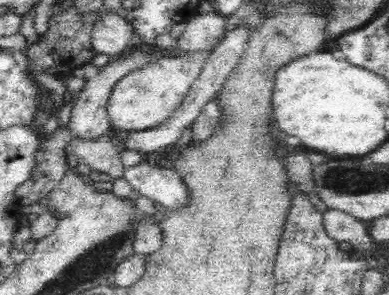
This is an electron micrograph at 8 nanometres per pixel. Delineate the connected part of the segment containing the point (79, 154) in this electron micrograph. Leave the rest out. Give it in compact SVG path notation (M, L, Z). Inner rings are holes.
M115 134L97 140L73 138L65 148L66 158L69 158L71 166L75 166L77 160L81 160L92 170L109 176L109 180L117 180L123 177L125 167L114 140Z

